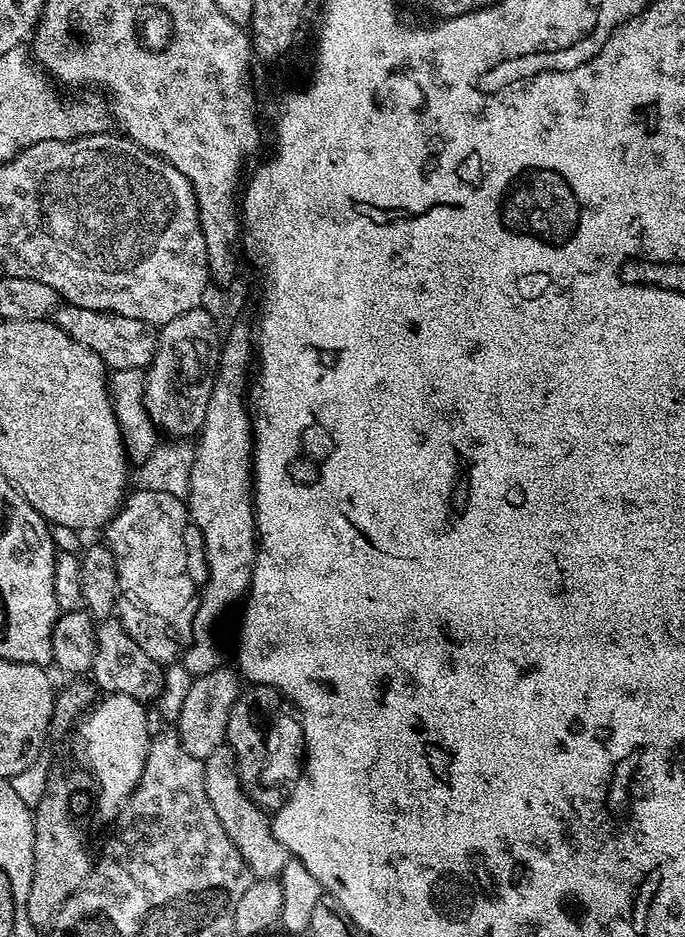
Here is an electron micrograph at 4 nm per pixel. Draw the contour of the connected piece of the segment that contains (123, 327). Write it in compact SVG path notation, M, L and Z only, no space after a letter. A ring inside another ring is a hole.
M65 303L56 309L54 323L66 330L66 334L74 338L74 342L94 350L94 354L102 358L105 369L112 372L147 369L158 351L157 329L138 318L126 318L113 312L95 312Z

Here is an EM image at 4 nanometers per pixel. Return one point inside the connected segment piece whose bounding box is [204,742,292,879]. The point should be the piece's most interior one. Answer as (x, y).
(246, 825)

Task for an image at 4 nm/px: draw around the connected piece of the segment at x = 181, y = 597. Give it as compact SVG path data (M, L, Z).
M140 488L133 496L131 493L106 528L106 543L116 556L120 580L115 609L120 625L161 666L181 659L194 632L198 584L196 588L191 574L184 569L188 564L188 548L184 545L187 528L187 503L174 494L149 488Z

